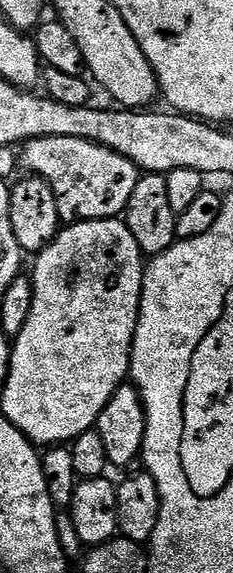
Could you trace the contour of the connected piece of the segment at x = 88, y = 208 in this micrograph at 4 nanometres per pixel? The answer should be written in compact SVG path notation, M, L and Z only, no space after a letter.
M45 136L27 140L21 145L20 152L25 171L40 177L44 182L48 182L48 186L52 186L52 194L58 203L58 213L62 224L66 226L78 224L82 220L113 220L121 217L128 206L128 198L132 198L132 190L136 190L136 182L140 175L140 169L131 160L124 158L124 154L80 138Z

